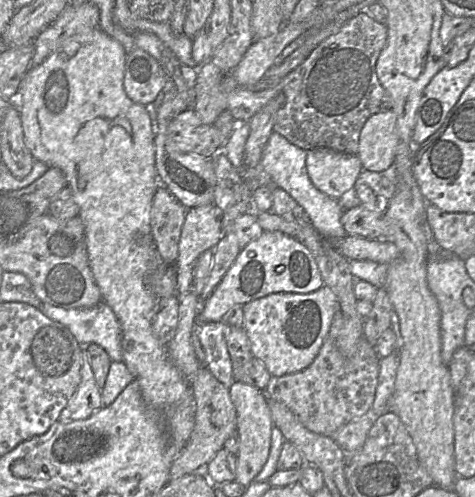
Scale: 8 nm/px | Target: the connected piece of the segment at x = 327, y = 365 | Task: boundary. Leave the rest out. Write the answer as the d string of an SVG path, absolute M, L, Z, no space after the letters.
M328 336L313 362L305 369L283 376L271 376L264 390L266 399L284 404L308 430L327 437L350 421L364 415L375 397L380 357L362 336L354 354L344 356Z

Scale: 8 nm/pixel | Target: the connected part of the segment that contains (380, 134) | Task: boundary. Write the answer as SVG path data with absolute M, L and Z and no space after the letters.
M392 110L370 116L359 140L358 156L362 168L371 172L390 168L396 159L398 143L397 116Z

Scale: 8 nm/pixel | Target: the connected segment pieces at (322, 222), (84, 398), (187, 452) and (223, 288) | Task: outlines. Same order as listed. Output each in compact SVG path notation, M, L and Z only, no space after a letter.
M273 131L265 145L258 166L260 177L252 178L252 180L254 183L272 184L286 191L305 210L322 237L329 243L338 243L348 235L341 224L344 210L338 200L328 197L312 183L306 168L308 152Z
M81 346L82 369L80 384L59 416L64 423L90 417L102 407L101 389L95 381L87 346Z
M201 365L190 379L190 386L195 400L195 425L184 448L172 462L169 480L180 478L193 472L202 472L215 454L223 448L225 440L236 433L237 414L226 388L210 371Z
M264 231L241 249L235 262L213 293L203 303L199 299L198 324L223 321L234 305L244 305L272 293L306 294L324 285L318 265L310 251L297 239L278 231Z

